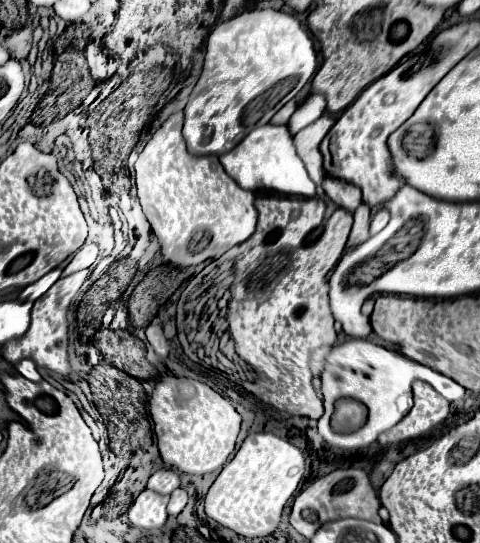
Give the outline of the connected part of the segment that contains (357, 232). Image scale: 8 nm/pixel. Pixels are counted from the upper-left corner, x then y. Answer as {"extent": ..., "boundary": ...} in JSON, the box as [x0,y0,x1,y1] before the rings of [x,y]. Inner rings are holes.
{"extent":[348,201,368,247],"boundary":[[[362,201],[358,205],[358,209],[354,211],[354,227],[352,227],[352,233],[348,239],[348,247],[362,243],[364,239],[368,239],[368,217],[366,217],[366,203]]]}

